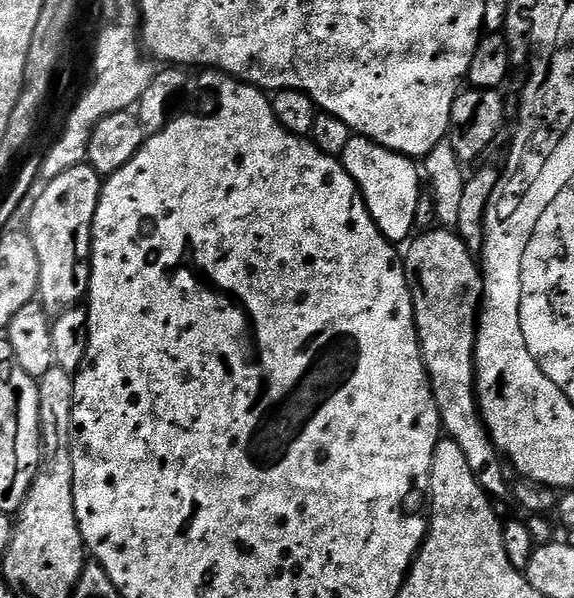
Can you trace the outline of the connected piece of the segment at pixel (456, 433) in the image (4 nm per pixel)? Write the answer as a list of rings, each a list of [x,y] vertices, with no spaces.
[[[440,226],[414,235],[405,250],[405,277],[413,299],[421,361],[429,375],[429,385],[437,403],[444,435],[453,440],[463,454],[467,454],[471,474],[475,474],[475,482],[479,482],[486,494],[497,502],[508,501],[511,488],[508,483],[505,485],[506,465],[489,437],[477,405],[475,342],[477,317],[483,299],[478,261],[474,253],[467,250],[456,231]]]

